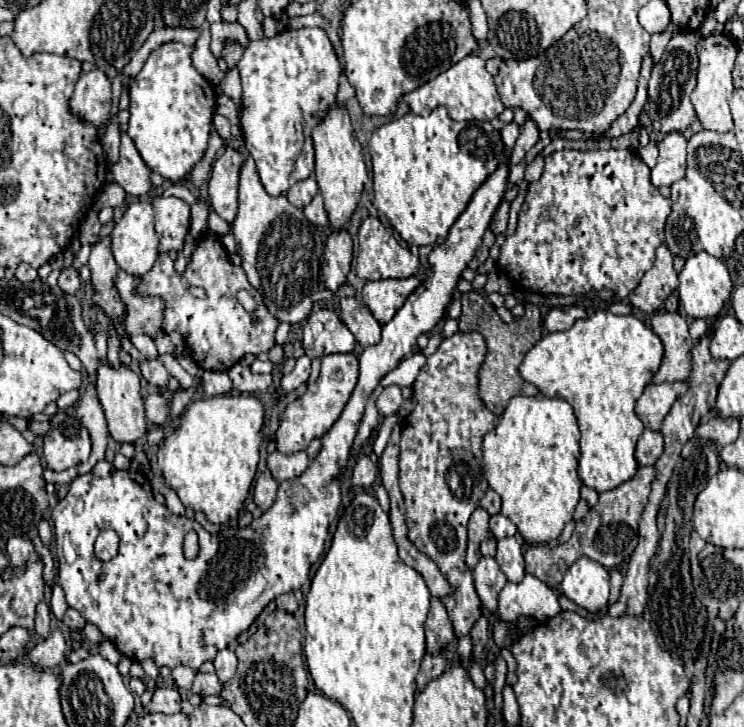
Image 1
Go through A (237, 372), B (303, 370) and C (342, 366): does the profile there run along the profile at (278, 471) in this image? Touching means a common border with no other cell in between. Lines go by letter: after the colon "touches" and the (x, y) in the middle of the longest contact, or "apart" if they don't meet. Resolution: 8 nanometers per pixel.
A: apart
B: apart
C: touches (290, 453)

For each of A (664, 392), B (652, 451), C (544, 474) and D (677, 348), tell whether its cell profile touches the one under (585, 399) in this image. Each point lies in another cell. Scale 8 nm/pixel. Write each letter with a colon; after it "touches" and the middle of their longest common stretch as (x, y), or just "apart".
A: touches (635, 406)
B: touches (635, 449)
C: touches (578, 428)
D: touches (662, 346)

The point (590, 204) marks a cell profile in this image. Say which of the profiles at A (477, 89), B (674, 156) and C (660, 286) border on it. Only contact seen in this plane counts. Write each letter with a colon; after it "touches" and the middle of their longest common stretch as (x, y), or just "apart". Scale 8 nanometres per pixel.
A: apart
B: touches (650, 180)
C: touches (645, 272)

